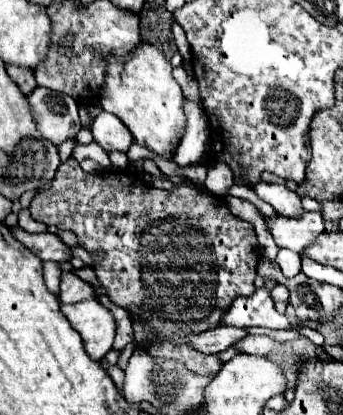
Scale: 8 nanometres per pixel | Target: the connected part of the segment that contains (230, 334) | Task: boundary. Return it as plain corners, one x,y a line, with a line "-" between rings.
222,325
222,327
210,329
206,333
190,335
190,337
186,337
186,341
190,341
202,353
220,353
220,351
228,349
230,345
238,343
246,335
248,335
248,329
238,329
238,327
232,327
232,325

